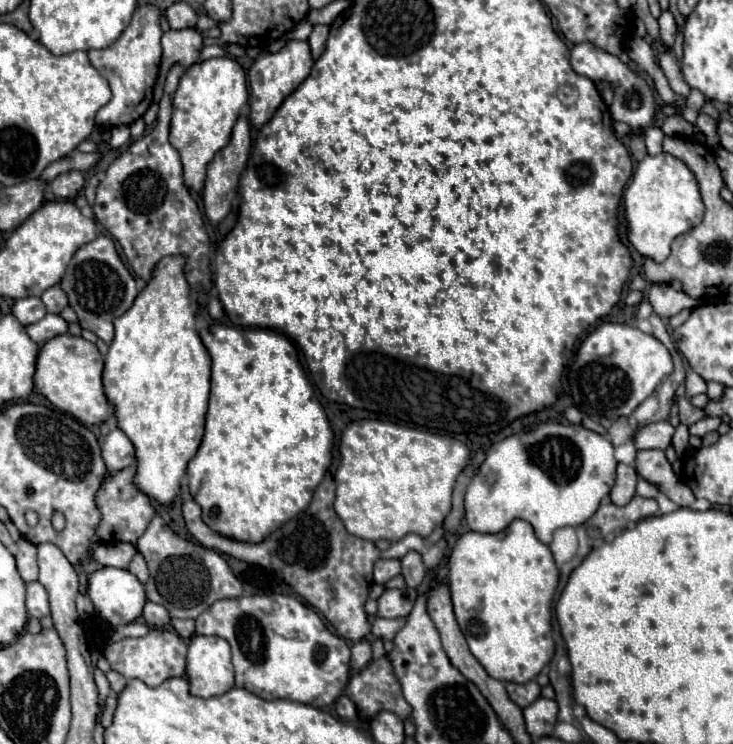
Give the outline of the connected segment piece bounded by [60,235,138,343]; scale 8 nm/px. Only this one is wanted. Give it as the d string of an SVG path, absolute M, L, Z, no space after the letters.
M98 235L98 239L76 251L60 281L60 287L66 291L70 307L78 315L78 323L84 329L94 331L106 343L114 337L114 319L126 313L138 295L136 281L122 263L114 241L104 235Z

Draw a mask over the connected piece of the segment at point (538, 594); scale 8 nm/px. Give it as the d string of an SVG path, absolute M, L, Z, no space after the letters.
M516 519L500 533L462 533L448 567L456 621L472 655L498 681L532 681L554 655L550 619L560 573L548 545L538 541L528 521Z

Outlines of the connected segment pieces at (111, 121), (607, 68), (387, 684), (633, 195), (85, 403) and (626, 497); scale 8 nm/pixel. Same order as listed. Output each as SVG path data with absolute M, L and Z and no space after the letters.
M152 5L138 7L130 25L126 31L120 35L120 39L108 47L108 49L92 49L88 51L90 63L98 69L102 77L106 77L112 99L96 113L96 125L98 127L118 127L118 125L130 125L136 119L140 119L146 109L152 103L152 89L158 77L158 67L160 67L160 9Z
M594 43L574 45L574 49L570 51L570 63L578 75L584 75L594 82L604 80L613 85L614 99L610 105L610 113L612 113L614 121L622 121L636 131L650 127L654 113L656 113L656 99L654 99L654 87L644 77L640 77L638 73L630 70L616 55L610 55L598 47L594 47Z
M388 655L374 659L362 669L362 677L352 677L346 695L354 701L358 715L364 721L372 721L380 711L392 711L400 719L410 719L412 707L402 697L394 667L390 667Z
M670 153L646 155L626 191L624 191L624 209L628 219L628 239L634 249L644 255L652 257L654 261L664 261L670 255L670 245L678 235L692 231L704 217L704 203L700 197L698 181L686 163Z
M58 335L40 347L34 381L40 393L54 407L74 415L80 423L92 427L92 425L102 425L114 415L114 407L104 395L102 369L104 369L104 357L100 355L94 343L74 335Z
M618 463L616 485L614 485L612 493L610 493L610 501L614 505L626 505L636 495L636 483L638 483L636 469L628 467L624 463Z

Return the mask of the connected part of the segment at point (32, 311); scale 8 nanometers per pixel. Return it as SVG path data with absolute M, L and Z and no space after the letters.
M26 297L26 299L18 299L12 307L12 315L22 323L22 325L30 325L36 323L38 319L42 319L46 315L46 307L40 301L40 297Z

